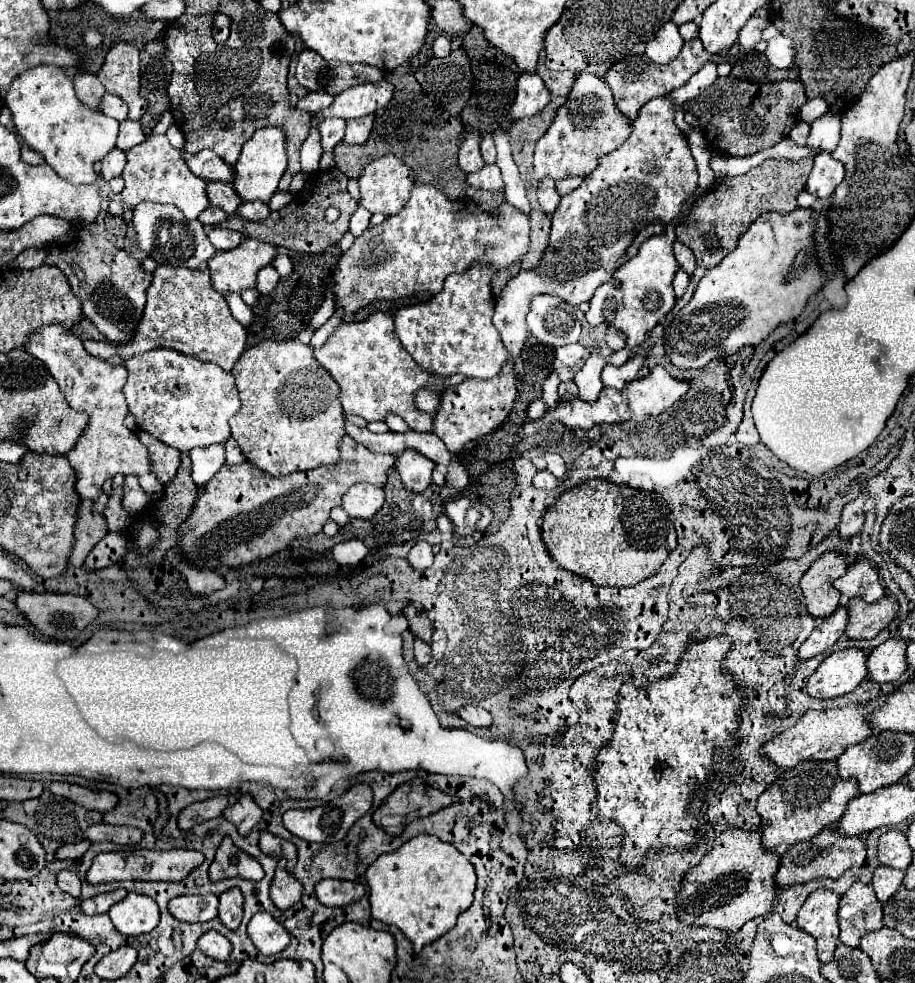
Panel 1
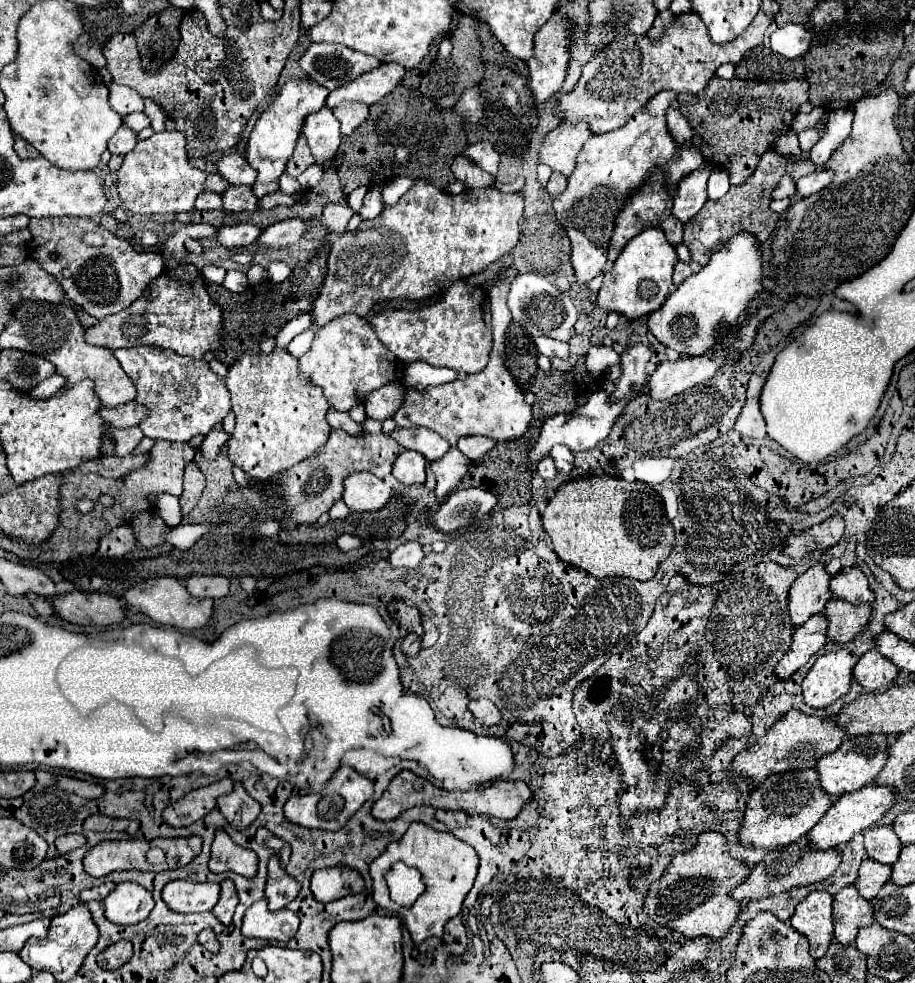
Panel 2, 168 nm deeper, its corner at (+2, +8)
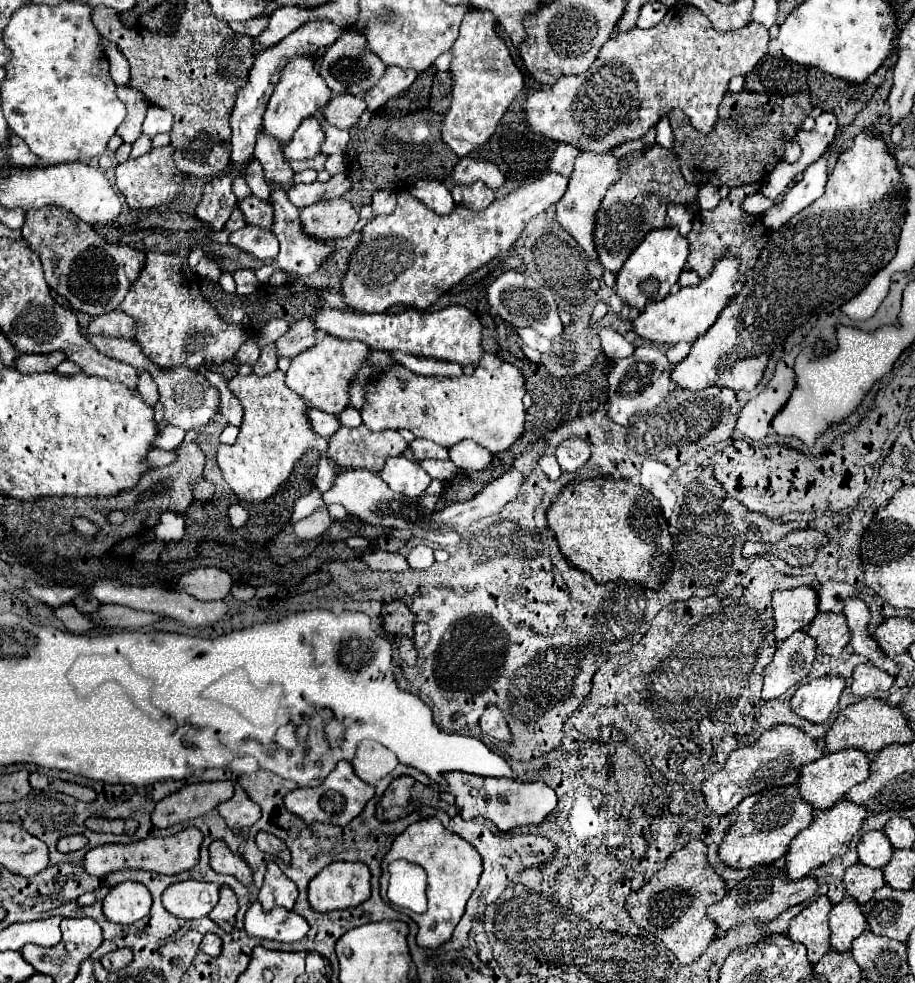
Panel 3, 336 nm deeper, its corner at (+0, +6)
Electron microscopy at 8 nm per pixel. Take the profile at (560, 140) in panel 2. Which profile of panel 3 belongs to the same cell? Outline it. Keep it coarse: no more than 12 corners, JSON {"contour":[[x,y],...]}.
{"contour":[[557,143],[549,169],[571,177],[581,147]]}

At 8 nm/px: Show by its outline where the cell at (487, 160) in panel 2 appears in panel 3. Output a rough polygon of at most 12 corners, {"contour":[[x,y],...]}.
{"contour":[[477,157],[455,165],[451,185],[485,181],[497,189],[505,183],[499,167]]}

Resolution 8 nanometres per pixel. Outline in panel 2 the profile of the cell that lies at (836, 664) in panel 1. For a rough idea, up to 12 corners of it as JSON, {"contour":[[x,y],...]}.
{"contour":[[821,655],[803,679],[803,699],[825,709],[843,697],[857,657]]}

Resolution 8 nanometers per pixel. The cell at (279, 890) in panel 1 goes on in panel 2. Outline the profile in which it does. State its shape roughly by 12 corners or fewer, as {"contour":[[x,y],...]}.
{"contour":[[269,859],[265,899],[269,909],[287,907],[301,885]]}

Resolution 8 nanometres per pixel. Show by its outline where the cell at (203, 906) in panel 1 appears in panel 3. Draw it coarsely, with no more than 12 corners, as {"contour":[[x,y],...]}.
{"contour":[[173,883],[163,907],[199,919],[219,903],[219,885]]}

